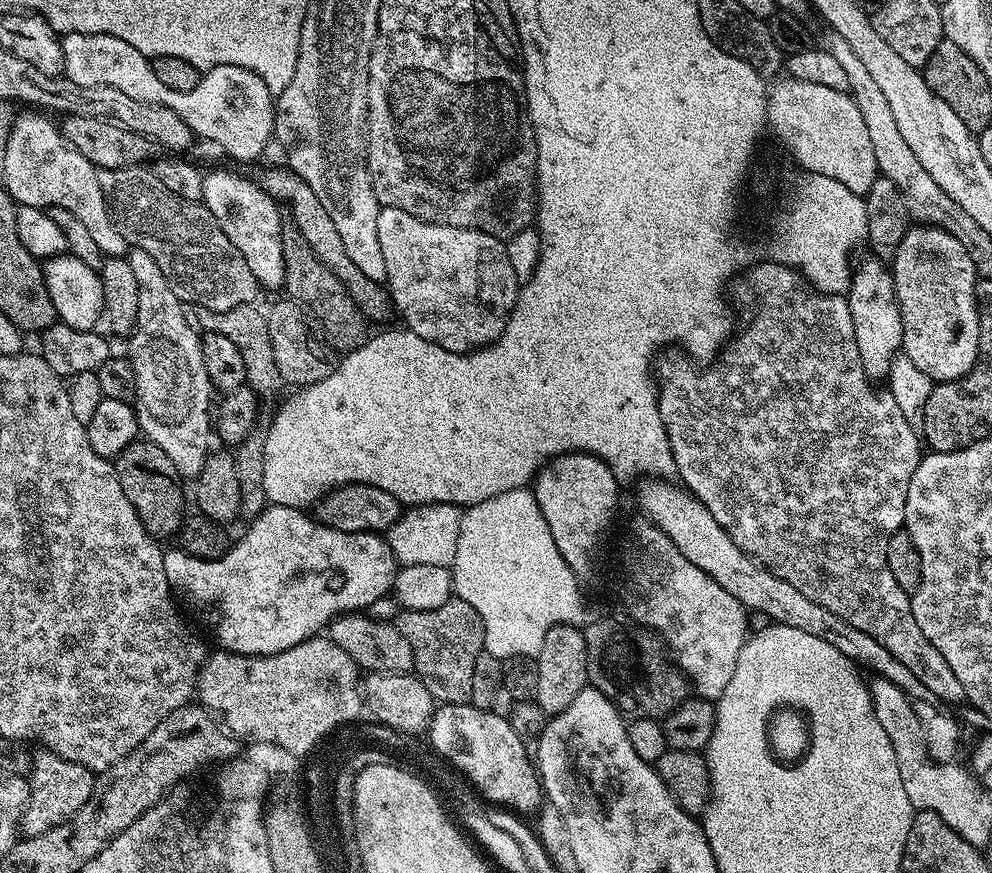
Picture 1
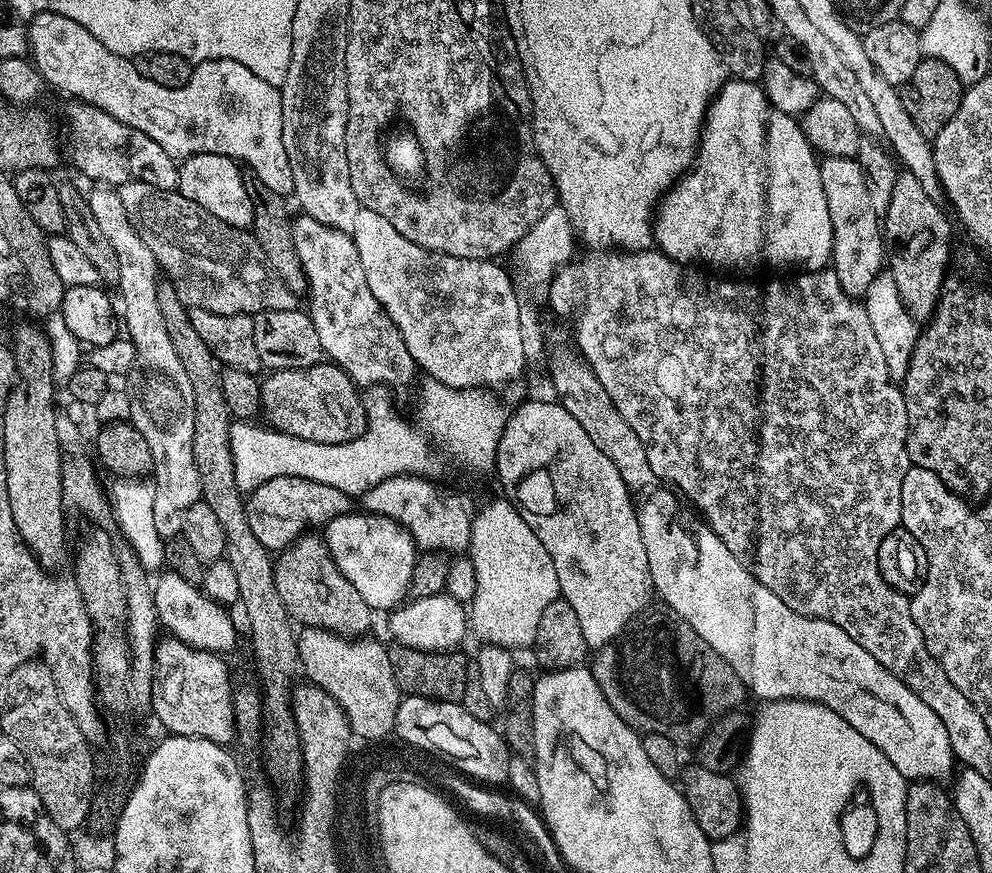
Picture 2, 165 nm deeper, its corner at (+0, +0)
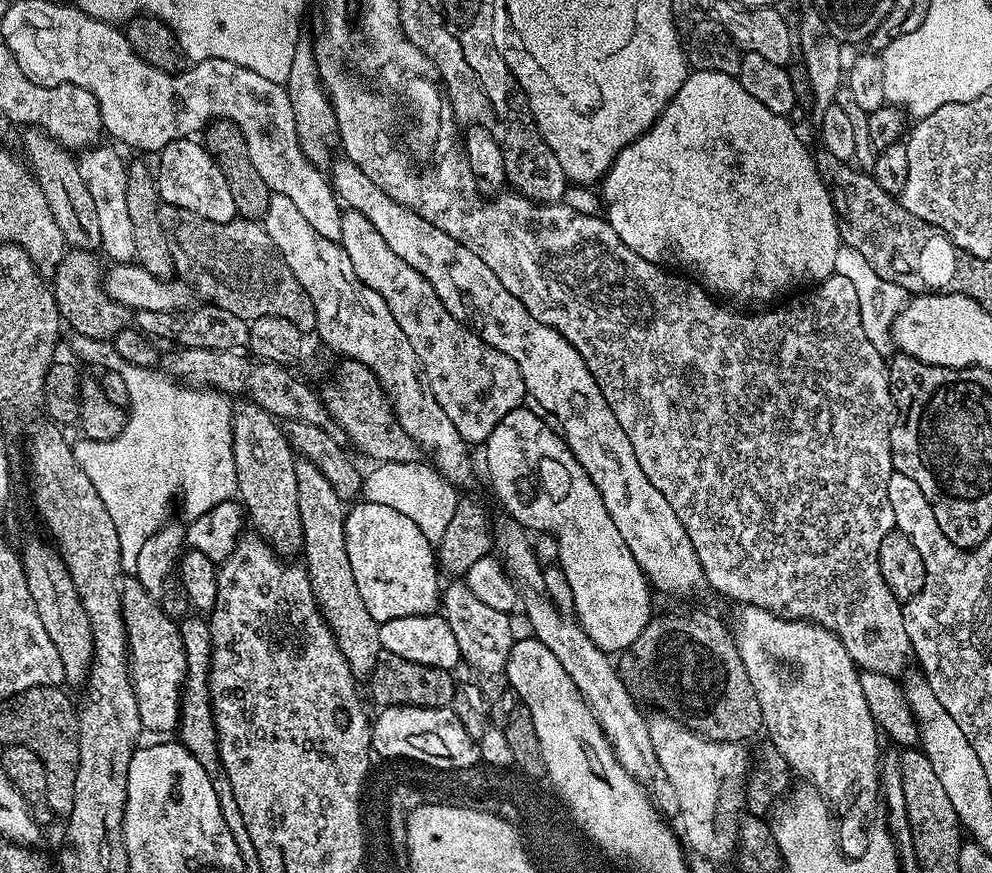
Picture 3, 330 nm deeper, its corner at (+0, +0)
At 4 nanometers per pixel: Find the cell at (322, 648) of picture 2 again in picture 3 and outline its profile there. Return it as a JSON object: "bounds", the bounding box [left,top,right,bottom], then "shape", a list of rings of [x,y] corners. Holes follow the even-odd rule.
{"bounds":[294,459,382,677],"shape":[[[297,459],[294,474],[298,478],[298,506],[304,534],[302,563],[308,570],[314,598],[353,676],[371,677],[382,650],[380,625],[370,618],[370,610],[366,610],[366,602],[362,602],[362,594],[358,594],[358,582],[354,582],[354,570],[350,570],[350,558],[346,554],[345,501],[334,494],[334,486],[330,486],[326,474],[322,474],[314,462]]]}

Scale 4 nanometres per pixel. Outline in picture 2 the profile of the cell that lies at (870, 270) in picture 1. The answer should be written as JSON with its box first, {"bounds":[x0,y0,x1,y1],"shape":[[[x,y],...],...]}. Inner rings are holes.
{"bounds":[820,156,886,298],"shape":[[[824,156],[820,160],[820,173],[832,227],[830,268],[838,274],[842,290],[853,298],[860,298],[868,291],[872,279],[881,275],[886,264],[882,216],[875,212],[870,202],[866,174],[856,159],[851,156]]]}

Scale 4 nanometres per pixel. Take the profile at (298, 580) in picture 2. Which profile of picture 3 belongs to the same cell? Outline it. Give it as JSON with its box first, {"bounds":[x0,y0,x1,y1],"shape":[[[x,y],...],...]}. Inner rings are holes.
{"bounds":[232,402,304,558],"shape":[[[251,402],[237,403],[232,409],[232,449],[234,450],[238,500],[246,509],[247,519],[248,516],[252,519],[251,527],[256,535],[267,540],[273,552],[281,558],[291,557],[288,556],[291,552],[299,553],[304,542],[304,534],[298,506],[298,478],[294,474],[297,459],[284,436],[283,427],[276,417],[269,414],[262,406]]]}

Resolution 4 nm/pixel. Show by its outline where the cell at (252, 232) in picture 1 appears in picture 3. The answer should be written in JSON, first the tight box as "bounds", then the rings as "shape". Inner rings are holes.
{"bounds":[154,139,237,222],"shape":[[[199,139],[172,140],[170,146],[160,148],[158,154],[160,161],[154,164],[154,175],[163,203],[190,210],[190,214],[198,214],[203,220],[210,222],[230,222],[237,219],[236,203],[230,194],[230,186],[226,186],[222,170],[218,170],[214,158],[210,158]]]}

